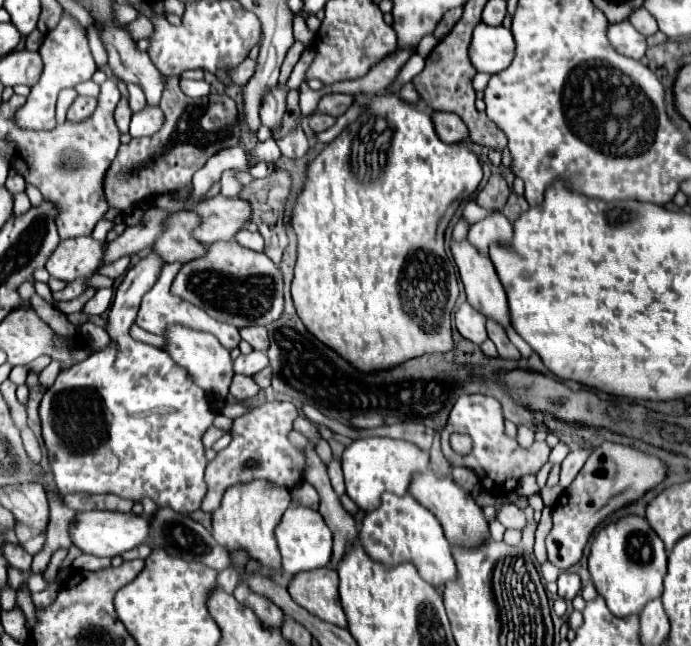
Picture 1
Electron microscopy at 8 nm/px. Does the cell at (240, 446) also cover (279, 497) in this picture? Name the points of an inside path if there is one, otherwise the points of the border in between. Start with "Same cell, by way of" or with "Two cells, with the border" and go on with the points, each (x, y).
Two cells, with the border (211, 513), (218, 508), (224, 492), (230, 486), (234, 486), (234, 484), (266, 479), (289, 489)

